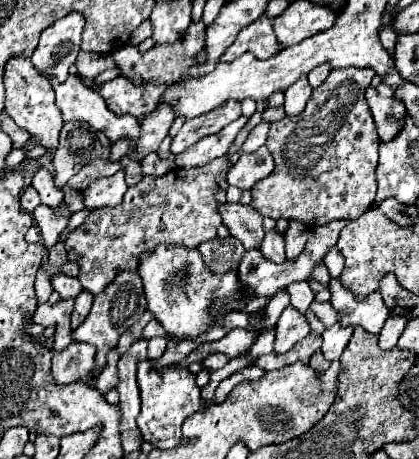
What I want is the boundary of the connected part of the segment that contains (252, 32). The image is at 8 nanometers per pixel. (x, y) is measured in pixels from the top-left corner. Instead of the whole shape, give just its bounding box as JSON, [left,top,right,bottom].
[224,18,280,58]

